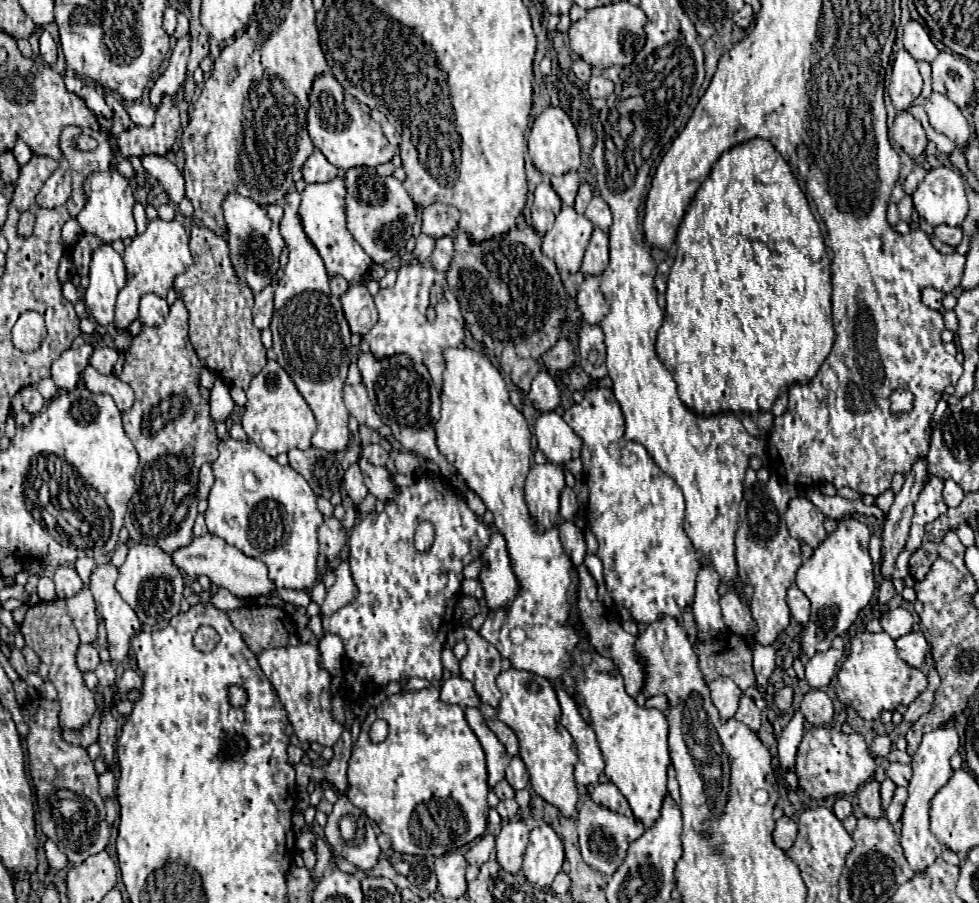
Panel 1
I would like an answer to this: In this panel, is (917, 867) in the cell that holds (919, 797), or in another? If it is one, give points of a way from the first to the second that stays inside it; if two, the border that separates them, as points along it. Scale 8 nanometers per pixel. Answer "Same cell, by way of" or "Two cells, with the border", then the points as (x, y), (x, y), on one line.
Same cell, by way of (920, 849), (915, 865)

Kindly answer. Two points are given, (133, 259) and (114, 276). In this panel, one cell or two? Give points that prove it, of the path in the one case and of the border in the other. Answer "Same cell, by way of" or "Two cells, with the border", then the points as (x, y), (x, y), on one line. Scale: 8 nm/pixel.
Two cells, with the border (112, 327), (117, 296), (119, 295), (119, 292), (126, 286), (127, 283), (126, 268), (123, 262), (123, 257)

